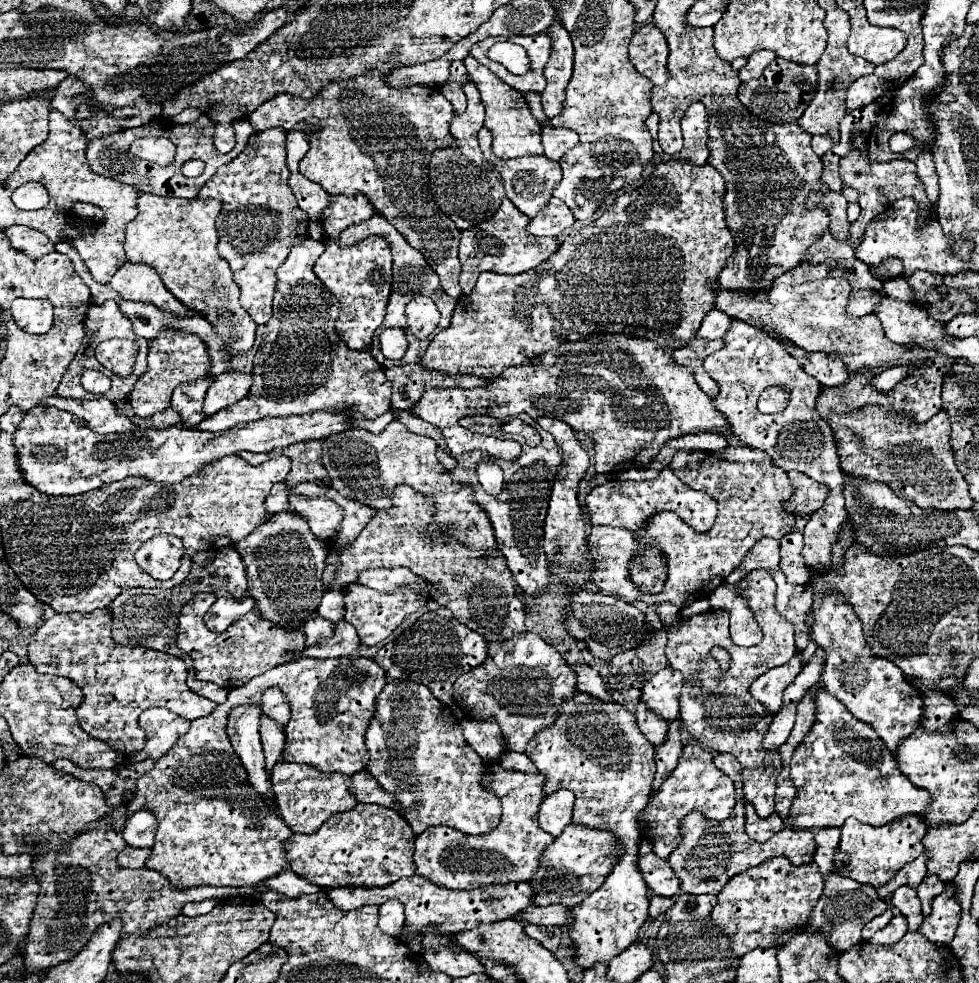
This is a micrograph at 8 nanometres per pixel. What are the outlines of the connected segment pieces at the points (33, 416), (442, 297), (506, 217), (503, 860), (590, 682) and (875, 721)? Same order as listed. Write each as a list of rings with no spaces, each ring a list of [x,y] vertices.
[[[36,406],[28,410],[24,424],[18,426],[14,444],[18,448],[20,466],[28,484],[36,486],[44,494],[80,496],[92,488],[100,488],[128,476],[140,476],[162,484],[182,482],[224,456],[232,456],[242,450],[272,452],[290,444],[326,438],[350,428],[350,420],[352,418],[348,418],[348,414],[320,412],[294,418],[264,418],[260,422],[234,426],[224,434],[190,430],[182,426],[170,426],[164,430],[140,426],[122,434],[96,434],[74,414],[54,406]]]
[[[390,226],[390,228],[386,228],[386,230],[384,230],[384,236],[386,236],[386,240],[390,242],[392,258],[394,258],[392,294],[390,294],[390,302],[388,302],[390,312],[392,312],[392,310],[404,310],[404,306],[406,306],[406,304],[408,304],[414,296],[418,296],[418,294],[422,294],[422,296],[430,296],[430,298],[434,300],[434,304],[438,306],[440,314],[442,314],[442,318],[440,318],[438,328],[434,330],[434,334],[438,334],[440,330],[448,328],[448,326],[450,326],[452,312],[454,312],[454,306],[456,306],[456,300],[454,300],[454,298],[450,298],[448,294],[444,294],[444,292],[438,288],[438,278],[436,278],[436,274],[432,274],[432,268],[424,262],[424,256],[422,256],[416,248],[412,248],[412,246],[404,240],[404,236],[402,236],[402,234],[398,234],[398,230],[396,230],[396,228],[392,228],[392,226]]]
[[[504,198],[504,202],[500,204],[500,210],[488,222],[480,222],[480,226],[472,226],[462,232],[460,252],[458,252],[458,258],[462,262],[462,274],[460,274],[462,294],[468,296],[472,292],[478,280],[478,274],[482,270],[496,270],[500,274],[520,274],[536,268],[560,248],[560,242],[556,238],[532,236],[526,230],[528,224],[530,224],[530,218],[522,214],[508,198]]]
[[[498,763],[488,766],[482,782],[492,782],[492,790],[500,796],[502,818],[500,824],[480,836],[464,836],[460,842],[460,832],[446,826],[430,826],[420,836],[416,836],[414,864],[416,874],[426,876],[438,886],[452,890],[472,890],[494,882],[526,882],[540,868],[544,850],[552,844],[552,836],[536,824],[536,814],[544,802],[546,778],[538,774],[520,774],[500,768]]]
[[[572,664],[572,668],[578,674],[578,684],[576,684],[578,692],[586,692],[594,698],[600,698],[602,702],[612,702],[612,696],[606,692],[606,684],[604,684],[602,676],[594,668],[590,668],[586,664],[582,664],[582,666]]]
[[[836,594],[814,598],[812,610],[812,636],[826,654],[820,682],[836,700],[840,700],[848,708],[854,718],[870,724],[890,752],[896,752],[900,740],[908,738],[908,734],[920,728],[924,706],[922,692],[906,682],[898,666],[892,666],[892,662],[884,662],[884,658],[872,658],[872,654],[868,654],[860,620],[842,598],[836,598]]]

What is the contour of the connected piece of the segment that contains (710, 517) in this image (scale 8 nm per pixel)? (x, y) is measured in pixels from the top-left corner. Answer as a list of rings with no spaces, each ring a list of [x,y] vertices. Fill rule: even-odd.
[[[664,468],[658,478],[654,480],[640,480],[640,482],[620,482],[620,480],[608,480],[602,486],[596,486],[586,496],[586,506],[590,514],[592,524],[608,524],[608,526],[624,526],[624,528],[642,528],[646,520],[658,512],[658,510],[672,510],[676,512],[688,526],[694,530],[710,530],[710,526],[716,520],[718,504],[708,496],[706,492],[692,490],[684,482],[680,482],[672,470]]]

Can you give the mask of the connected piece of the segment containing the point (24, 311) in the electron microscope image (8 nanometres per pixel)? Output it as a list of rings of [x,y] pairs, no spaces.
[[[16,298],[10,310],[16,324],[30,334],[44,334],[52,327],[53,306],[49,300]]]

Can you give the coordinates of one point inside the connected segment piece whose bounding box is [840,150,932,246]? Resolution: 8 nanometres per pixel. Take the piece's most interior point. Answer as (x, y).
(896, 179)

